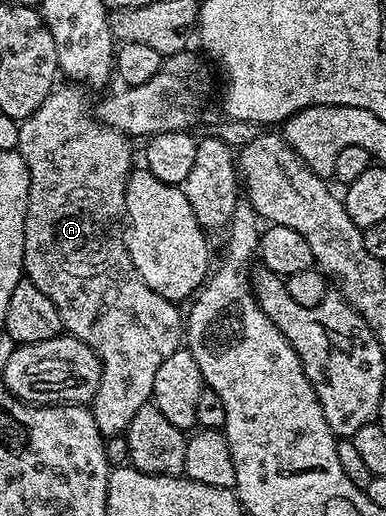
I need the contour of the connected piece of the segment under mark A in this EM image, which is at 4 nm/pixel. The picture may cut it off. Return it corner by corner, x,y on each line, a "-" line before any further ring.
71,84
56,85
51,94
37,108
37,112
33,112
33,116
24,118
19,122
17,152
23,157
31,177
31,194
27,199
27,219
25,220
23,272
26,281
31,282
37,288
41,288
41,292
45,292
45,296
49,296
49,300
53,302
63,321
63,330
70,337
79,338
85,344
89,344
89,348
93,348
93,352
99,358
100,364
103,365
103,371
99,377
99,387
95,390
95,397
90,399
89,409
97,422
97,428
104,436
117,436
126,431
129,420
133,420
137,408
148,405
152,401
151,389
153,388
153,380
155,378
151,375
151,370
161,368
164,360
169,356
173,356
175,350
180,349
181,343
184,341
185,318
181,312
179,315
180,307
176,303
171,302
165,296
157,296
157,292
153,292
153,288
149,288
139,279
139,274
135,270
135,266
132,264
131,257
127,251
127,243
122,226
125,218
123,187
126,185
127,176
133,168
133,163
131,163
131,146
129,144
131,142
126,133
119,133
113,127
103,126
94,117
89,116
89,104
87,108
86,100
74,89
78,90

